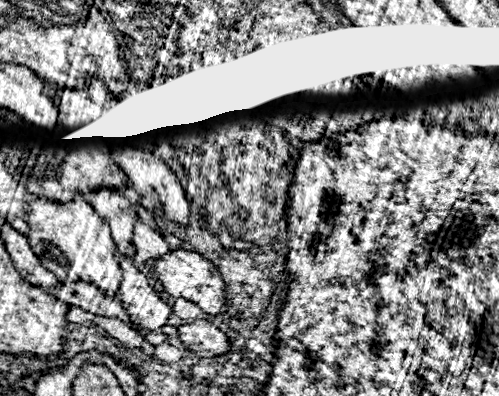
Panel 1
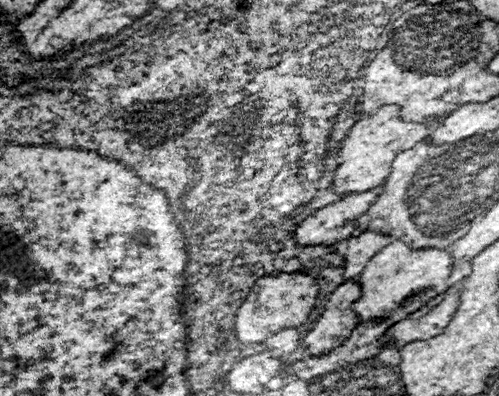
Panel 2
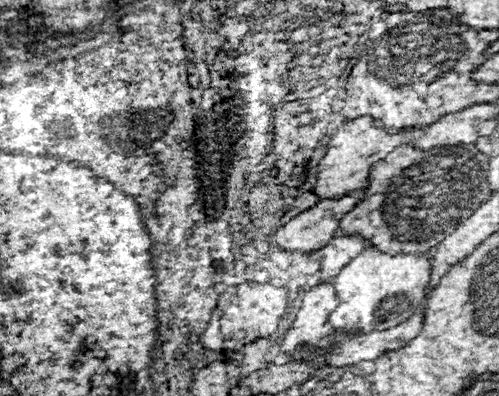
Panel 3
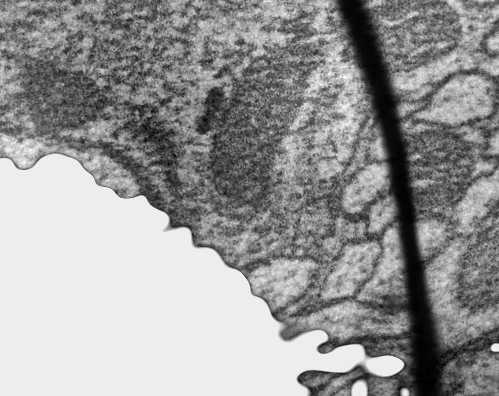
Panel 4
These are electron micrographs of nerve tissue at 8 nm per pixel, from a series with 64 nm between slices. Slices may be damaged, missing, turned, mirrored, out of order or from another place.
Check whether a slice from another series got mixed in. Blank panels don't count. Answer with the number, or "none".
none

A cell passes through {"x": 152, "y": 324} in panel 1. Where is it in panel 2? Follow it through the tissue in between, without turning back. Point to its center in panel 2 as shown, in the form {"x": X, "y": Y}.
{"x": 333, "y": 328}

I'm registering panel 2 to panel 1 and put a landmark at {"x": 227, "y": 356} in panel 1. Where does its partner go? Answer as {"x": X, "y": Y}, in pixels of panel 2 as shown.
{"x": 236, "y": 390}

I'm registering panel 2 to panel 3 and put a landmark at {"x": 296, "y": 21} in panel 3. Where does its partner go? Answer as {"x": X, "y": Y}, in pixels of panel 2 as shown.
{"x": 320, "y": 13}

